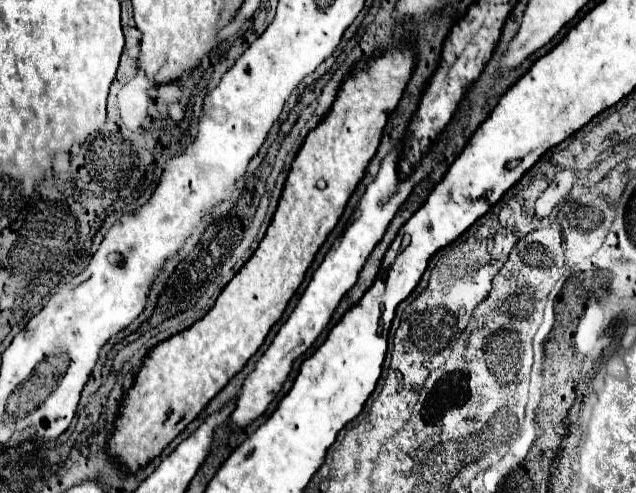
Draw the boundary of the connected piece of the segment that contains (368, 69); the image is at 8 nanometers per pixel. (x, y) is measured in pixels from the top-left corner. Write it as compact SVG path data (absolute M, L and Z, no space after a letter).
M399 47L379 57L373 57L353 69L353 73L343 81L331 111L307 135L301 151L297 153L289 177L285 181L277 211L253 257L227 283L227 287L221 291L215 305L203 319L195 321L189 329L169 337L167 341L159 343L155 349L149 351L137 375L135 385L125 395L109 443L111 455L115 455L121 463L125 463L127 471L137 471L141 465L157 457L207 407L207 403L227 385L227 381L245 367L245 363L263 345L269 329L281 319L289 299L303 283L305 271L313 263L319 247L325 243L327 235L337 225L351 193L355 191L357 183L363 179L365 167L369 165L369 161L373 159L379 147L387 113L397 107L403 95L403 87L407 85L407 75L411 75L413 63L415 63L415 55L411 55L411 49Z

